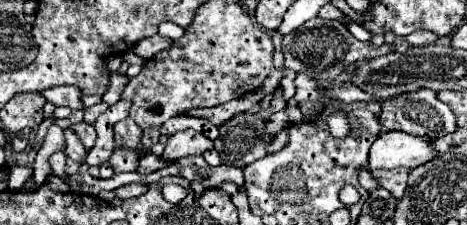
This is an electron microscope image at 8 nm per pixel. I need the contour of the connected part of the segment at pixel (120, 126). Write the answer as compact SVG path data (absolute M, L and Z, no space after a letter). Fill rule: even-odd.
M132 118L120 120L114 124L114 138L118 144L124 144L126 148L134 148L138 150L138 142L140 142L140 128L132 122Z

